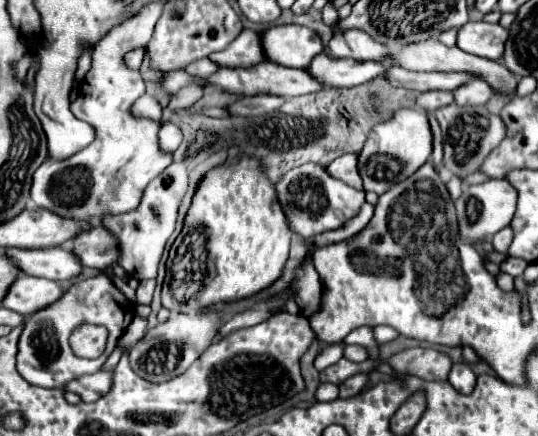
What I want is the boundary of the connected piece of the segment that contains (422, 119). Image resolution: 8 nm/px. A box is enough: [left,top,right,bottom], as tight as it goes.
[359,108,433,196]

